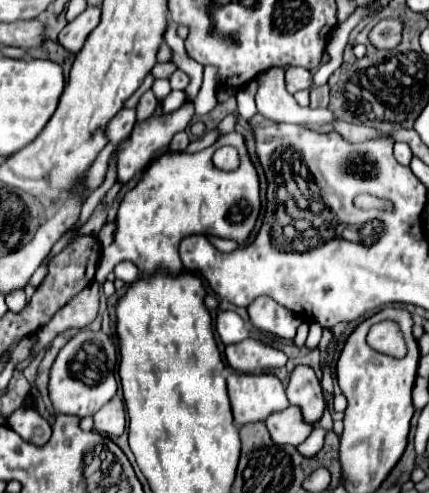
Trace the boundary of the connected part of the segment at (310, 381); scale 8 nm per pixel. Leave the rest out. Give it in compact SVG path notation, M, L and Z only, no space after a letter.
M308 365L294 367L294 371L290 373L290 383L286 393L288 393L290 405L302 407L304 419L316 425L324 411L324 391L312 367Z

